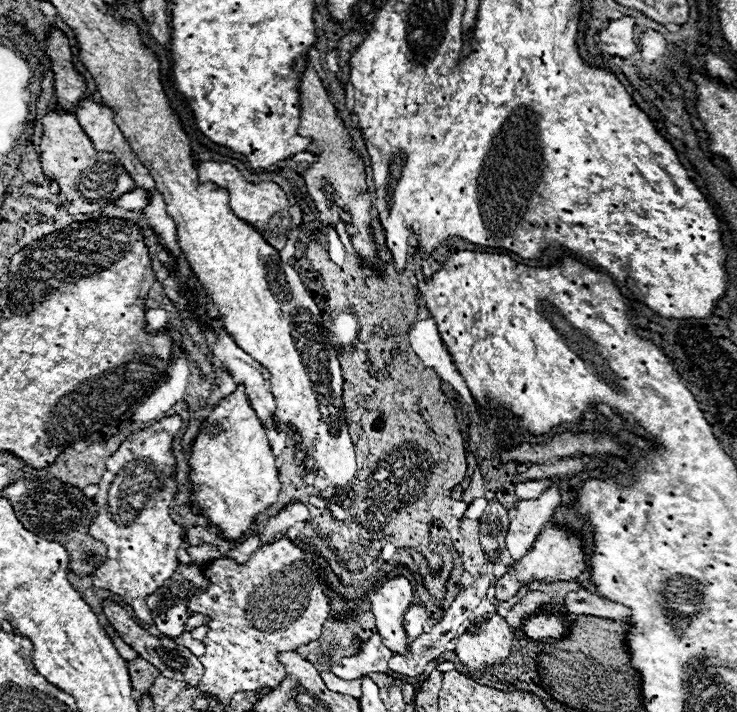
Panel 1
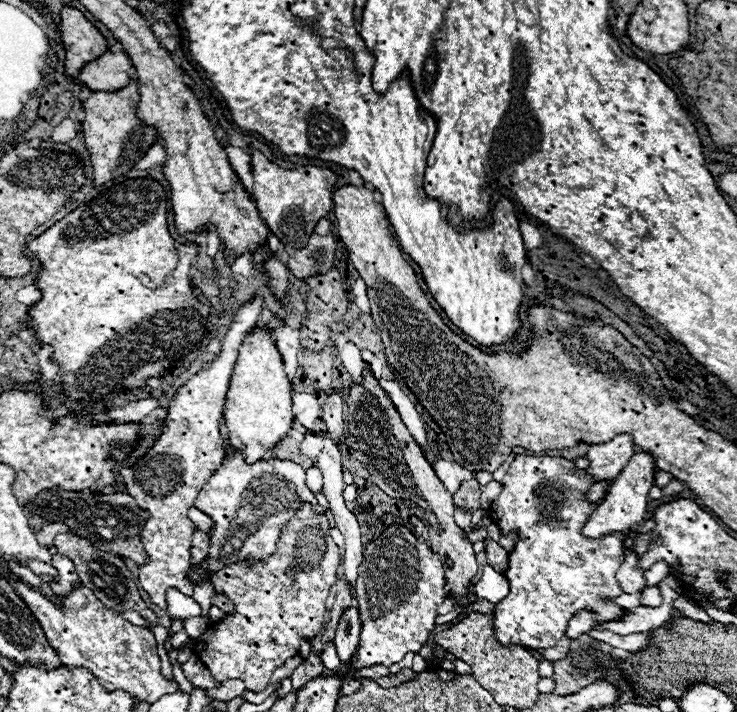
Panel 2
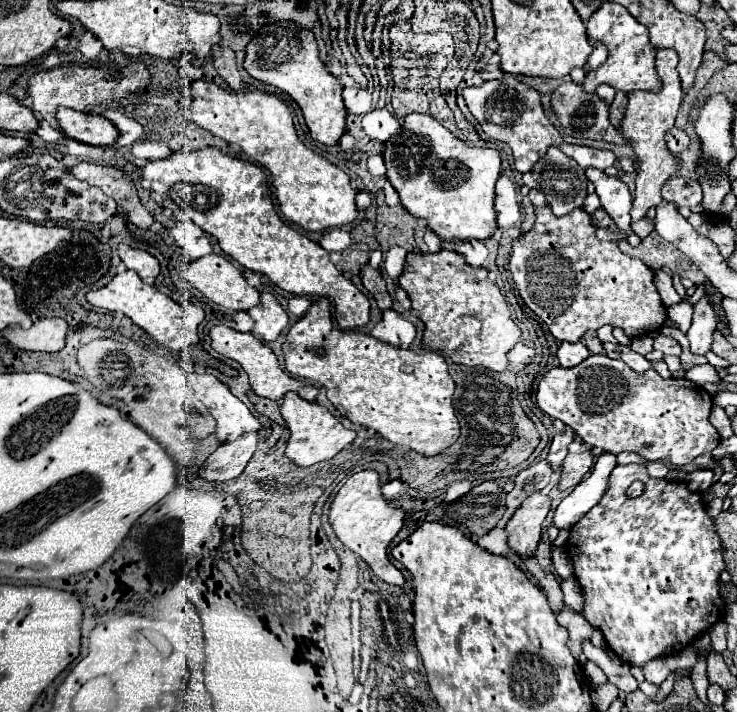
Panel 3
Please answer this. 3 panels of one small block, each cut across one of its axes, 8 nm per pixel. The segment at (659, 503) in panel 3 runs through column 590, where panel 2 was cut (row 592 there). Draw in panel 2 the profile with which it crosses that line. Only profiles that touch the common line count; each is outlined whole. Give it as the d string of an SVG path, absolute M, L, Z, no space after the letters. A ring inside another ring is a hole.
M516 454L500 484L502 492L498 494L496 500L492 500L488 512L492 522L500 528L504 536L518 532L518 542L514 544L514 550L508 552L508 568L504 570L504 576L510 584L510 592L506 598L496 602L492 610L492 618L496 622L494 624L496 640L506 648L518 644L526 650L540 650L556 646L556 642L566 632L568 620L576 616L576 612L580 610L594 612L598 622L620 620L626 614L626 610L612 600L624 594L616 580L616 570L626 558L626 546L624 546L626 534L614 532L600 538L588 538L582 534L584 524L588 522L590 514L596 508L596 504L586 500L586 492L594 484L594 480L586 474L586 470L576 468L576 464L566 458L556 458L556 456L534 458L534 456Z

